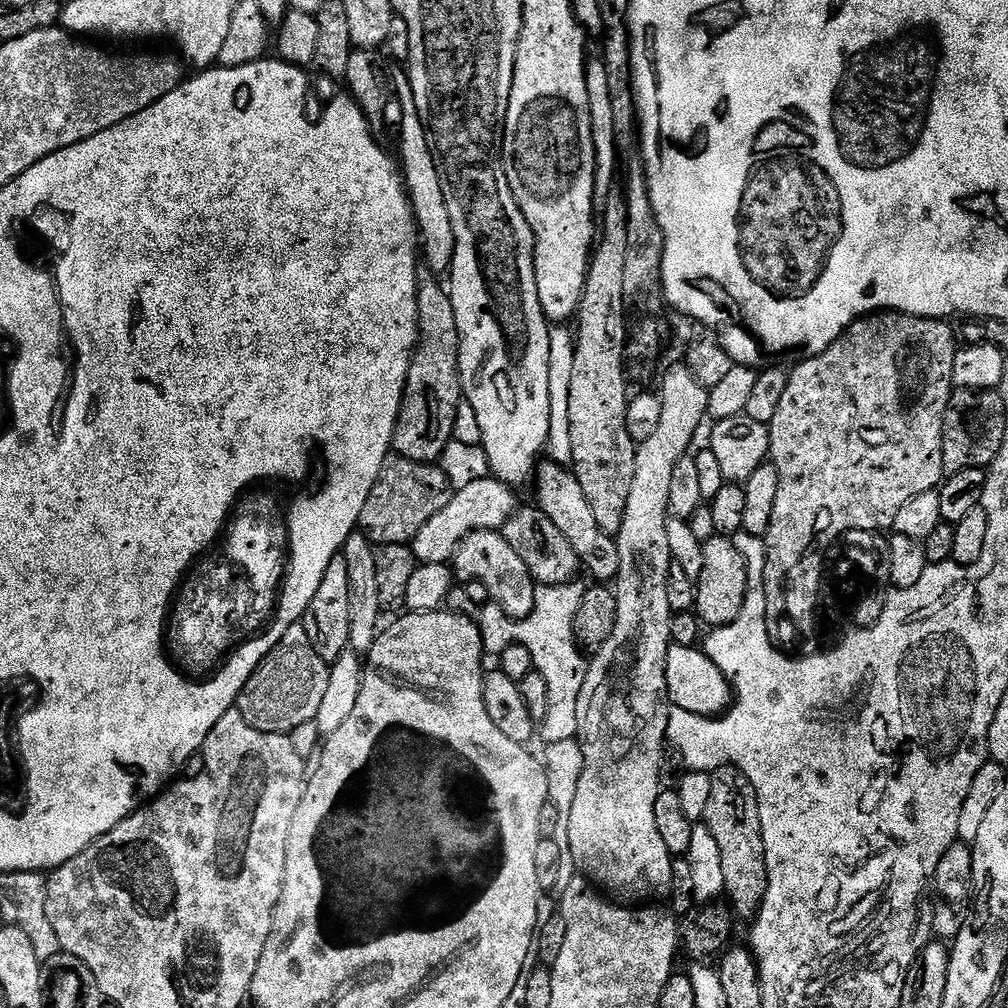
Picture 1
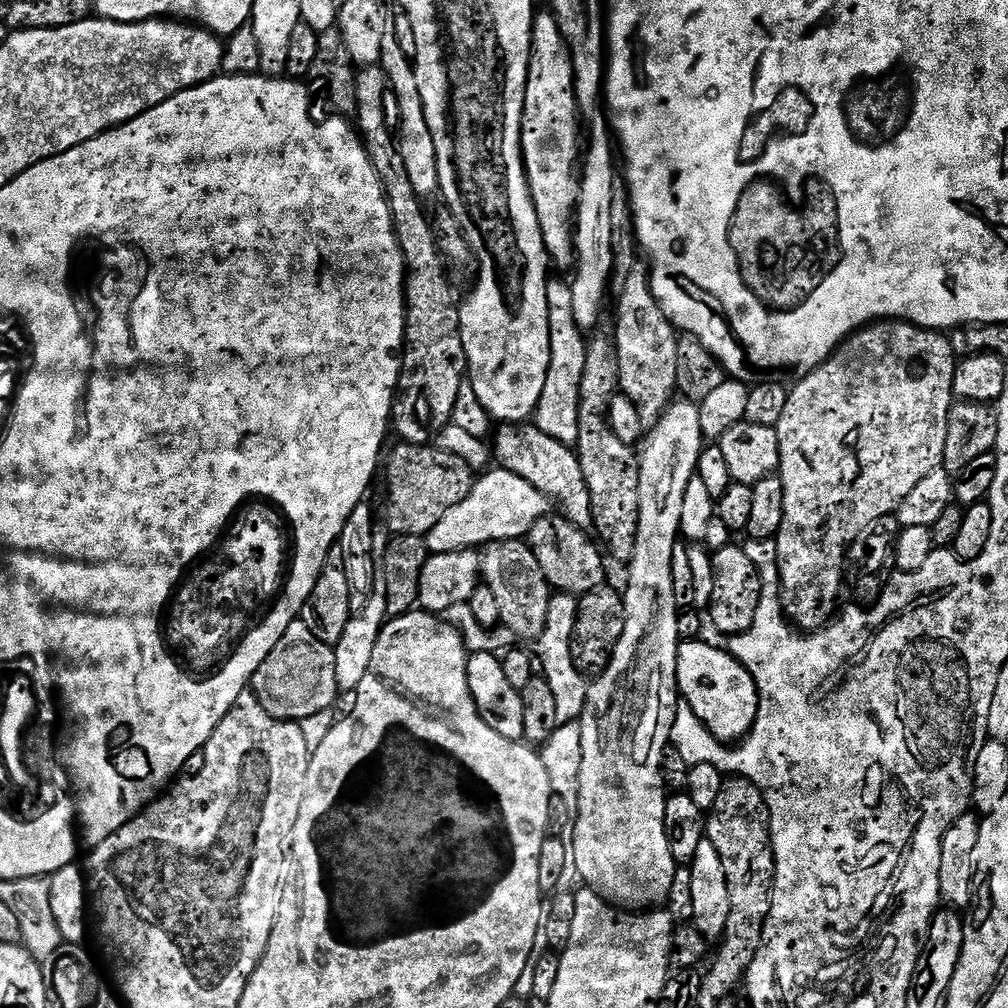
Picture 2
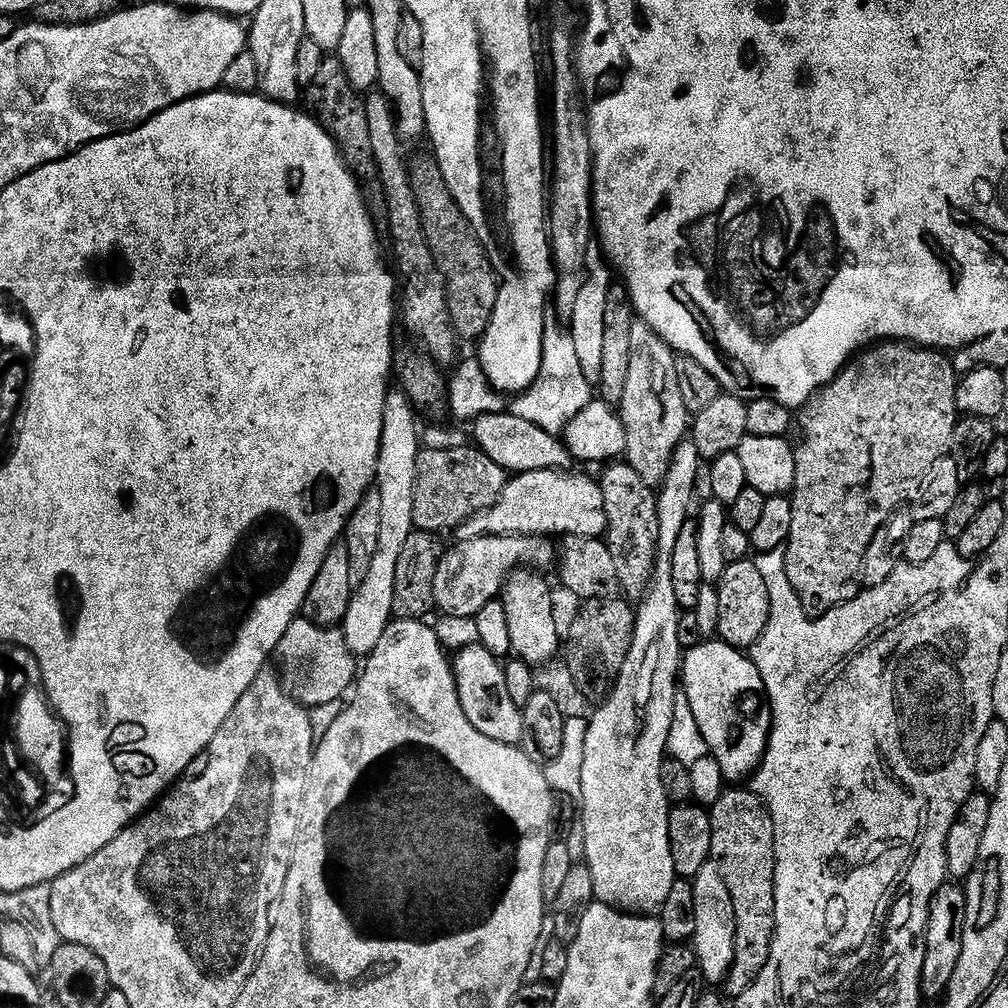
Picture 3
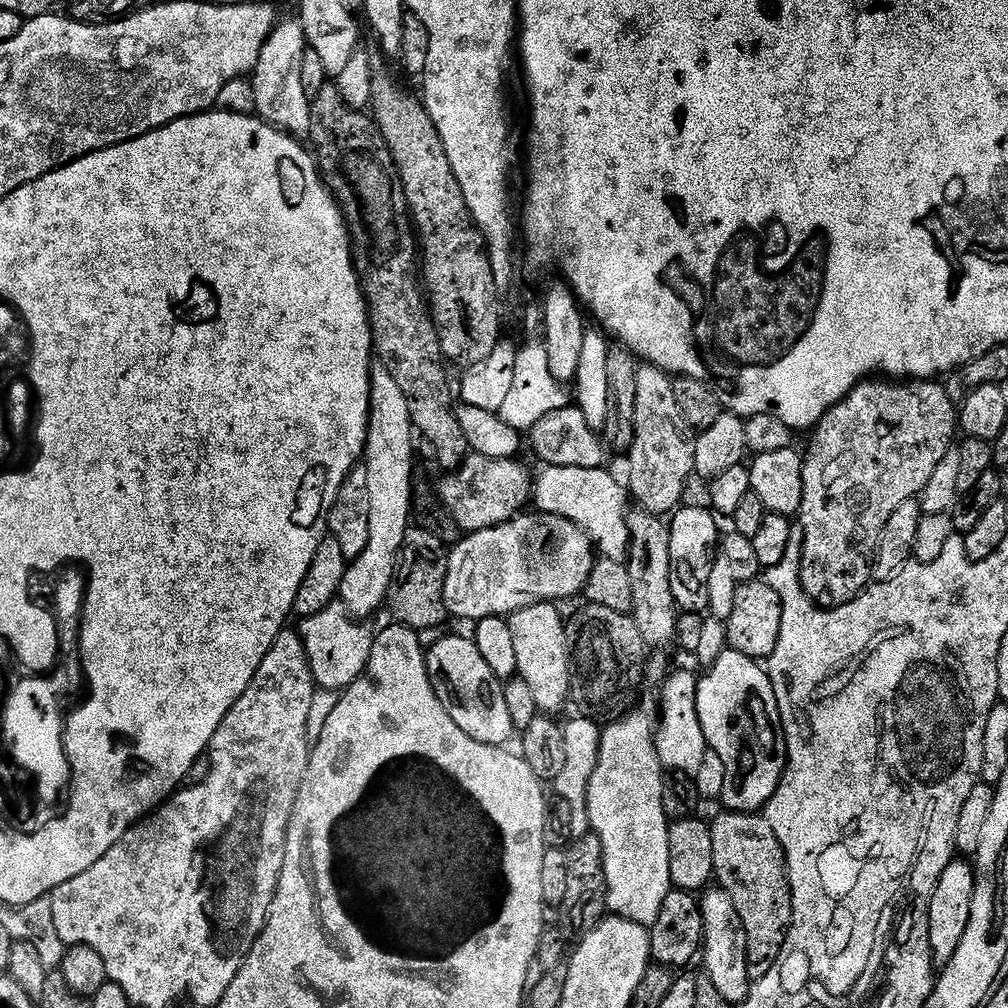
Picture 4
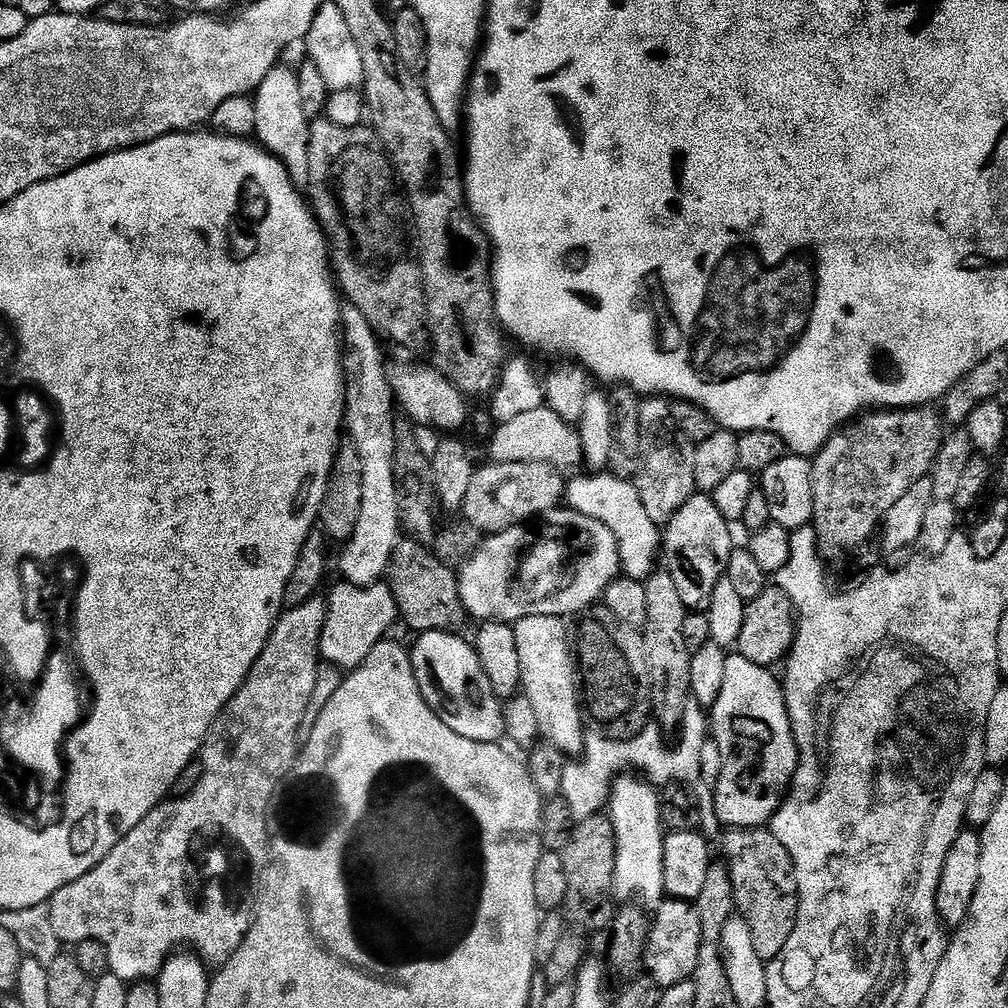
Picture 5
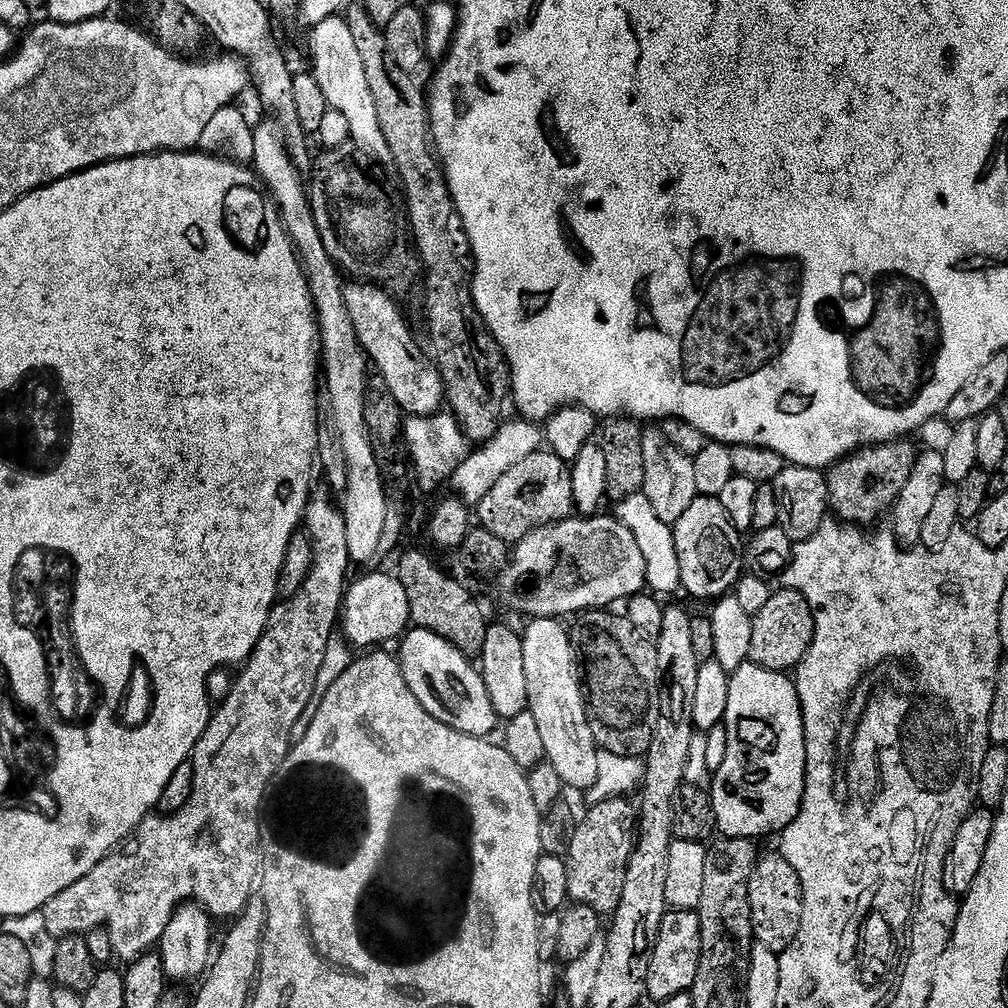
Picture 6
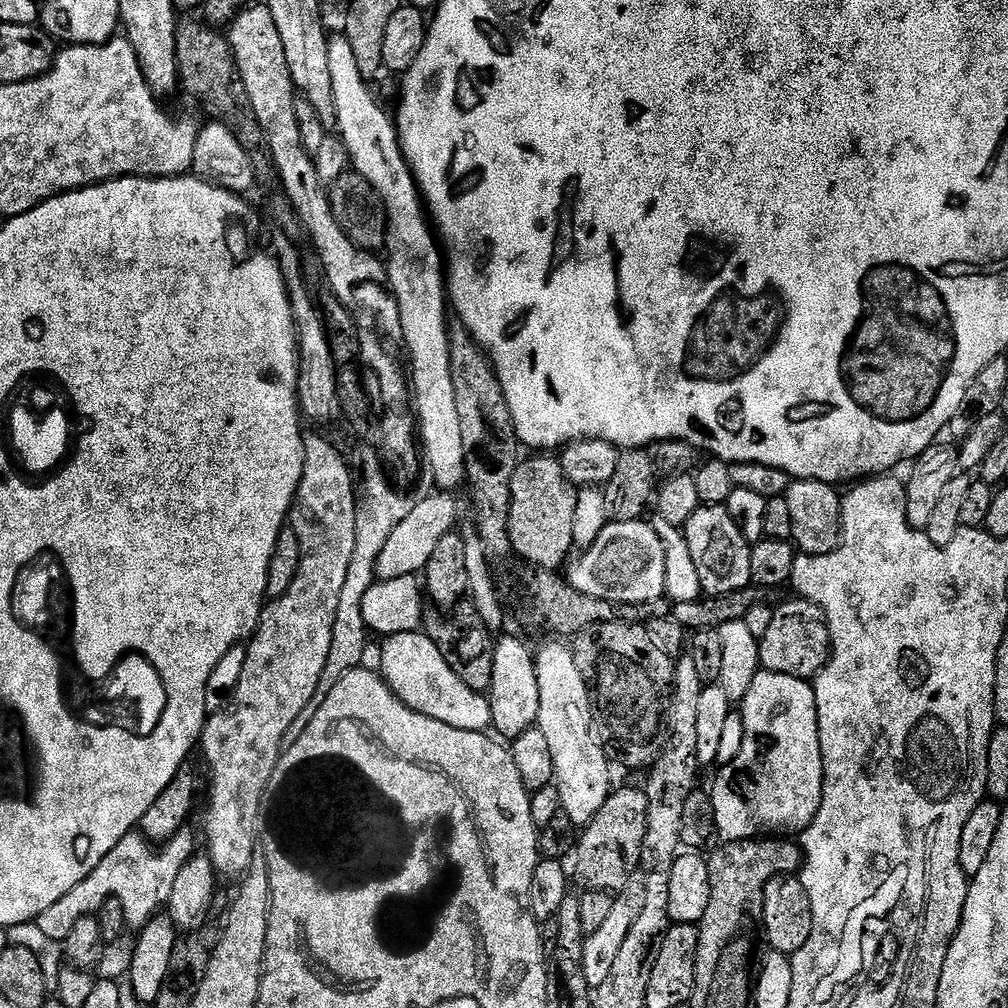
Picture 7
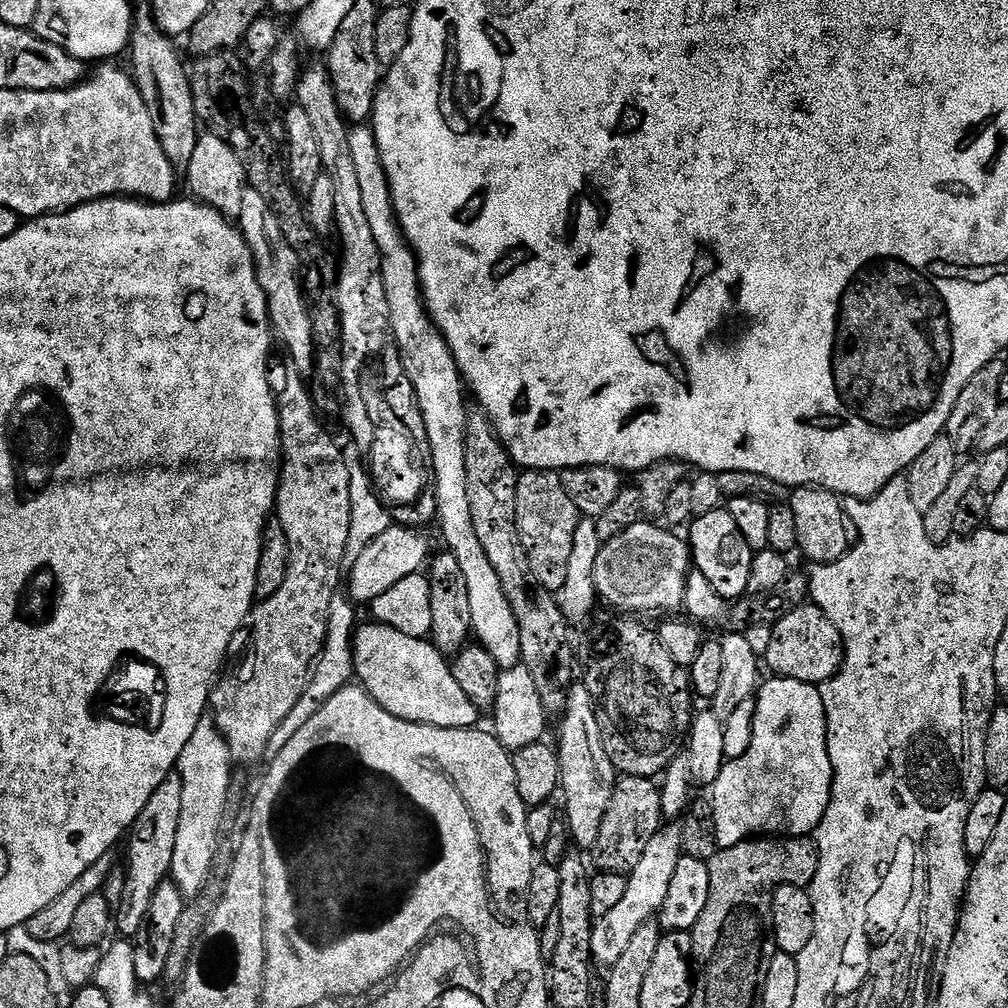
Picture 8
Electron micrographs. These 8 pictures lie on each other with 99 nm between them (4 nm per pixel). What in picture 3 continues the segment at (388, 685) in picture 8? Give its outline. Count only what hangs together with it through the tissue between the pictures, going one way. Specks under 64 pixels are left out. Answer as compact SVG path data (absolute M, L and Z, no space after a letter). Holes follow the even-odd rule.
M479 643L466 647L453 657L453 672L455 686L462 704L463 713L466 714L470 724L480 734L486 735L494 741L516 746L523 739L522 718L524 717L521 705L514 702L507 691L504 667L501 661Z

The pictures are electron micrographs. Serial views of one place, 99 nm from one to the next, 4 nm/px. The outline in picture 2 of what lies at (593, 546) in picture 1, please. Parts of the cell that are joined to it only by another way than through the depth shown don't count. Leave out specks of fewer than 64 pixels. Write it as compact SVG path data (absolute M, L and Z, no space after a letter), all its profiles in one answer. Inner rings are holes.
M500 426L494 444L494 460L507 472L518 474L518 478L526 478L547 496L549 501L560 503L559 511L568 517L571 524L588 530L592 523L592 499L586 478L582 474L579 455L571 447L556 441L550 434L543 433L535 426Z

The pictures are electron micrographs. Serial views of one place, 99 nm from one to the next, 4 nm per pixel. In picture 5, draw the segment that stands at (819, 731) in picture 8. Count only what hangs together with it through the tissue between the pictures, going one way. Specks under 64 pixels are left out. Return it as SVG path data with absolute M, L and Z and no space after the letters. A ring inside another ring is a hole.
M738 654L729 655L722 694L710 709L710 736L722 750L722 774L714 785L716 816L729 829L771 825L772 815L783 804L800 761L784 689L772 674Z

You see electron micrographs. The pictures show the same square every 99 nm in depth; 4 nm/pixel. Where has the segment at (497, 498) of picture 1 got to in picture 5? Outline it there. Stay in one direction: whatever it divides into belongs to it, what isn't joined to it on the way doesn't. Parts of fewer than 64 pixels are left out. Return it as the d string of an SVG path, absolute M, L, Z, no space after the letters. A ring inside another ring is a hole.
M587 474L588 476L576 476L567 481L566 504L573 512L581 512L586 518L594 518L602 522L614 534L620 551L620 565L623 575L629 576L631 580L647 581L653 572L657 571L656 556L662 552L662 532L650 517L646 509L642 507L642 498L638 498L638 490L632 480L623 480L611 474Z

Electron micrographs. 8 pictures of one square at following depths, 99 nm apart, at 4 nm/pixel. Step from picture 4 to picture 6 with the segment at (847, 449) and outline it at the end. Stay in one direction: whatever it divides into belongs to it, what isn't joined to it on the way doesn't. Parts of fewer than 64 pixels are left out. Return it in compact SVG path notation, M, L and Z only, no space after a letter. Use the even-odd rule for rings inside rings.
M903 439L891 444L874 444L853 452L827 469L828 502L831 511L843 523L872 526L883 512L885 515L891 509L916 465L918 448L908 443L912 442Z

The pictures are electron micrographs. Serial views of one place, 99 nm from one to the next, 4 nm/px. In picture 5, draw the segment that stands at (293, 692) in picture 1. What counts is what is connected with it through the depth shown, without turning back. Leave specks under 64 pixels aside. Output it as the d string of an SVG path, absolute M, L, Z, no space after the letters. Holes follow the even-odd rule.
M347 582L339 583L334 585L332 593L327 593L326 596L328 613L326 614L326 626L322 630L320 639L320 655L335 668L351 670L358 667L368 657L370 650L374 650L374 646L378 646L381 640L391 633L388 631L391 630L392 623L397 623L398 613L394 594L388 589L387 583L371 584L368 588L355 588L353 584Z

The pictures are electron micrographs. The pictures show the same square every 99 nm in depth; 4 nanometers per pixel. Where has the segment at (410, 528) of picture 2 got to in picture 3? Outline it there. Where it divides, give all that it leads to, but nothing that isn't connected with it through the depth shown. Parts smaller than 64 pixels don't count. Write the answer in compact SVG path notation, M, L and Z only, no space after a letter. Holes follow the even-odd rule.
M476 446L448 450L424 448L416 463L413 529L441 534L449 528L455 530L474 514L485 512L502 494L510 479L498 462L494 462Z

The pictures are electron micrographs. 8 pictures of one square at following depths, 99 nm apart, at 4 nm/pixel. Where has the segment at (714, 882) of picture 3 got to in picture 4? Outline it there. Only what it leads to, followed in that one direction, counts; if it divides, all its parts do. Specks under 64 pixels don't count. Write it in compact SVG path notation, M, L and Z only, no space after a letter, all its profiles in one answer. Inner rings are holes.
M712 886L699 897L700 913L704 923L704 942L702 945L703 971L714 982L718 994L726 998L734 1006L738 1006L748 996L754 981L748 973L748 955L746 954L746 930L742 926L742 918L738 918L738 910L719 886Z

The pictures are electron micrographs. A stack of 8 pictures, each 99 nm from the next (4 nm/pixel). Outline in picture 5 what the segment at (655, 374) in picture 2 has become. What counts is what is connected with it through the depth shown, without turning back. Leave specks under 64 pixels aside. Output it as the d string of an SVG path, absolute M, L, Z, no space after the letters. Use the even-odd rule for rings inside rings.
M650 396L640 401L641 434L646 441L643 464L634 483L642 507L657 526L667 526L670 518L686 506L690 497L697 495L694 482L695 447L681 436L672 417L671 403L663 396Z

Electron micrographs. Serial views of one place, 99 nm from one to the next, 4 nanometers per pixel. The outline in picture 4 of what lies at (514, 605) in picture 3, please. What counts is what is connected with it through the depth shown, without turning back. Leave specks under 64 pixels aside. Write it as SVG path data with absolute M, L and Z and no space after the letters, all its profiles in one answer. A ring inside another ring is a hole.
M555 603L531 604L507 617L508 625L514 637L514 647L518 654L518 675L524 679L534 693L534 702L538 702L540 712L560 714L570 700L572 675L569 666L572 657L566 638L566 620L560 617Z

